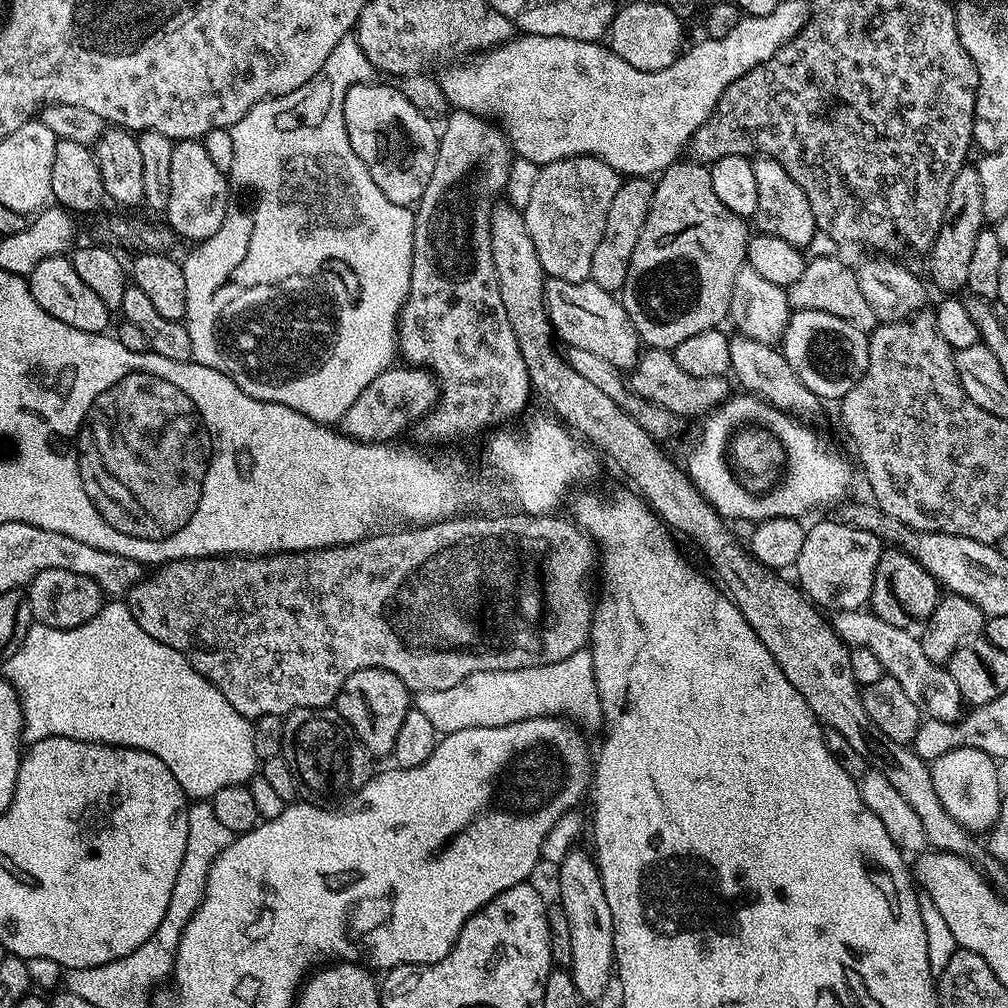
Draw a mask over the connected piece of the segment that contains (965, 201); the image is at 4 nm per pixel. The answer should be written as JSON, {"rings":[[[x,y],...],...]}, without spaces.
{"rings":[[[966,166],[962,170],[958,170],[958,174],[954,174],[954,186],[950,186],[950,202],[946,206],[946,214],[944,215],[944,221],[942,226],[938,230],[938,238],[934,242],[931,252],[927,253],[926,260],[928,260],[928,272],[932,275],[932,284],[931,287],[938,291],[944,292],[940,294],[956,294],[959,288],[963,289],[968,282],[968,275],[970,274],[970,257],[974,251],[974,241],[978,239],[978,234],[985,227],[986,221],[984,218],[984,211],[982,210],[982,178],[978,176],[978,170],[974,166]]]}

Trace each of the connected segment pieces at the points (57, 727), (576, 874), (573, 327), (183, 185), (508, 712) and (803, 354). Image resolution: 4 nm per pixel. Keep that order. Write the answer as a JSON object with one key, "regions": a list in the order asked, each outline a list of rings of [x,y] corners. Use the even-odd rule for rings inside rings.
{"regions":[[[[105,603],[104,607],[98,610],[98,614],[94,614],[94,618],[90,618],[90,622],[73,628],[51,628],[45,624],[33,622],[26,638],[22,638],[18,650],[14,650],[14,654],[7,657],[3,664],[3,679],[13,684],[17,694],[20,695],[20,705],[24,711],[22,740],[25,745],[31,746],[46,738],[54,740],[74,738],[75,740],[85,740],[97,746],[146,750],[149,756],[162,758],[166,770],[170,774],[174,774],[176,787],[181,788],[185,797],[188,798],[210,798],[214,794],[218,794],[218,790],[222,790],[222,786],[248,784],[252,777],[257,775],[258,761],[254,750],[253,721],[247,720],[242,714],[238,714],[238,710],[234,710],[234,706],[230,706],[230,702],[226,702],[226,698],[209,680],[202,678],[202,674],[195,672],[185,656],[178,654],[178,650],[170,650],[170,646],[162,646],[162,642],[158,642],[158,638],[150,638],[150,634],[146,634],[146,630],[142,630],[142,626],[138,626],[138,622],[134,622],[134,614],[130,614],[127,603]]],[[[581,850],[566,854],[564,861],[558,865],[560,872],[560,896],[558,903],[566,914],[570,925],[570,954],[572,963],[570,971],[574,986],[578,986],[581,1001],[600,1000],[608,983],[614,980],[614,922],[610,918],[610,906],[606,902],[606,890],[602,890],[602,878],[596,868],[595,859]]],[[[545,279],[544,305],[555,335],[559,339],[561,336],[568,348],[590,350],[621,370],[631,370],[640,361],[642,341],[634,322],[630,322],[630,314],[626,314],[624,303],[613,293],[602,290],[602,286],[593,280],[566,282]]],[[[177,140],[170,154],[170,202],[162,213],[167,227],[182,240],[199,242],[218,234],[218,226],[228,216],[230,180],[225,172],[214,166],[207,148],[200,140]]],[[[587,647],[570,654],[570,658],[562,658],[562,662],[541,668],[482,670],[462,678],[462,682],[449,686],[447,690],[415,693],[414,707],[426,714],[438,734],[510,726],[510,722],[539,716],[564,717],[584,730],[600,730],[604,726],[602,698],[598,698],[598,682],[594,682],[594,658]]],[[[802,308],[793,311],[784,331],[782,351],[786,362],[806,382],[806,386],[821,401],[839,402],[844,395],[866,374],[868,365],[868,336],[855,323],[834,318],[822,310]]]]}

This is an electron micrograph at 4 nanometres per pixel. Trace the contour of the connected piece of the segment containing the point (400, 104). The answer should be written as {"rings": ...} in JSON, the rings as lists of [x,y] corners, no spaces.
{"rings":[[[361,82],[350,86],[344,103],[346,134],[352,139],[354,154],[362,158],[362,166],[370,170],[370,178],[395,204],[415,206],[424,193],[424,182],[430,178],[440,145],[438,132],[431,123],[418,116],[418,110],[406,102],[399,87],[377,82]]]}

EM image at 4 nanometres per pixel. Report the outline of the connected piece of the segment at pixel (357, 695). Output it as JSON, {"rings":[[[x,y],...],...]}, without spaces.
{"rings":[[[367,668],[346,678],[334,707],[342,714],[342,718],[346,718],[348,725],[356,731],[356,736],[373,757],[388,758],[394,750],[394,738],[398,738],[398,726],[402,726],[402,718],[406,718],[408,713],[410,693],[398,674],[390,674],[390,670],[381,668]]]}

